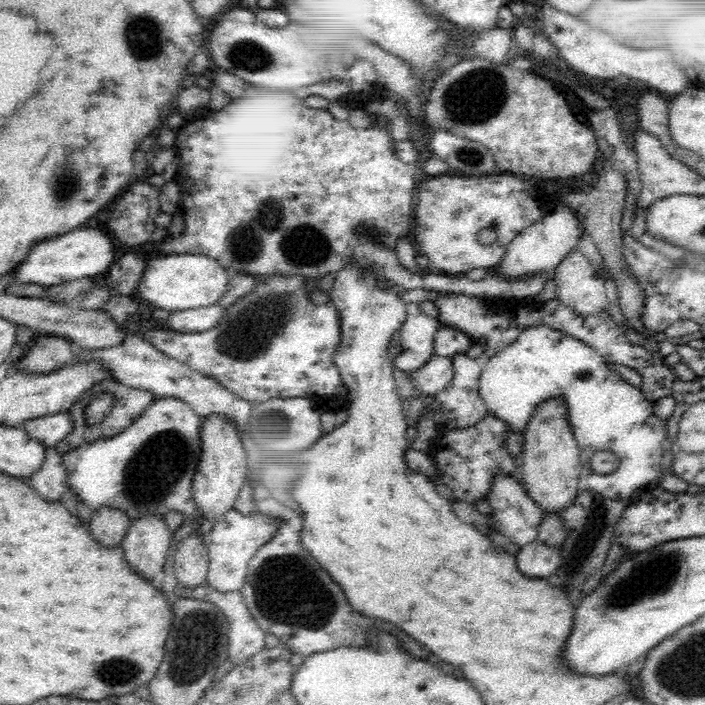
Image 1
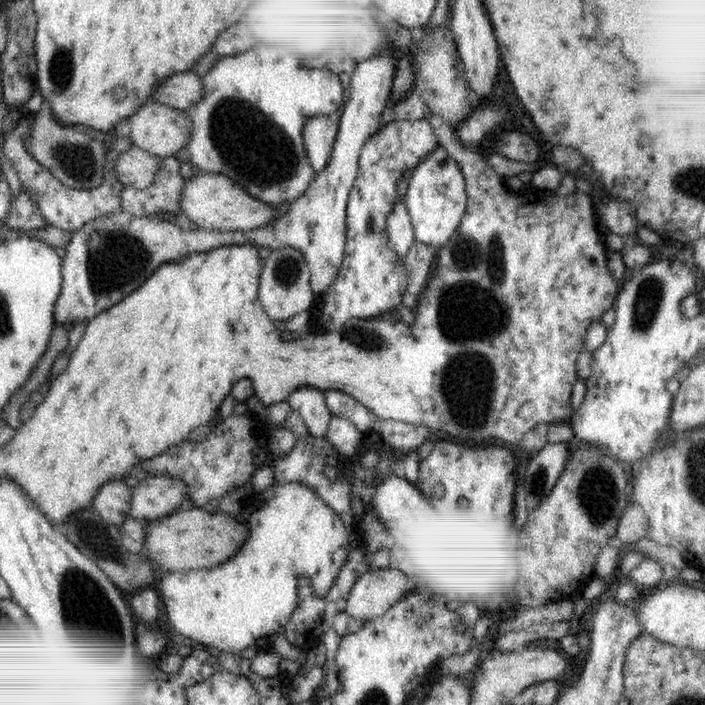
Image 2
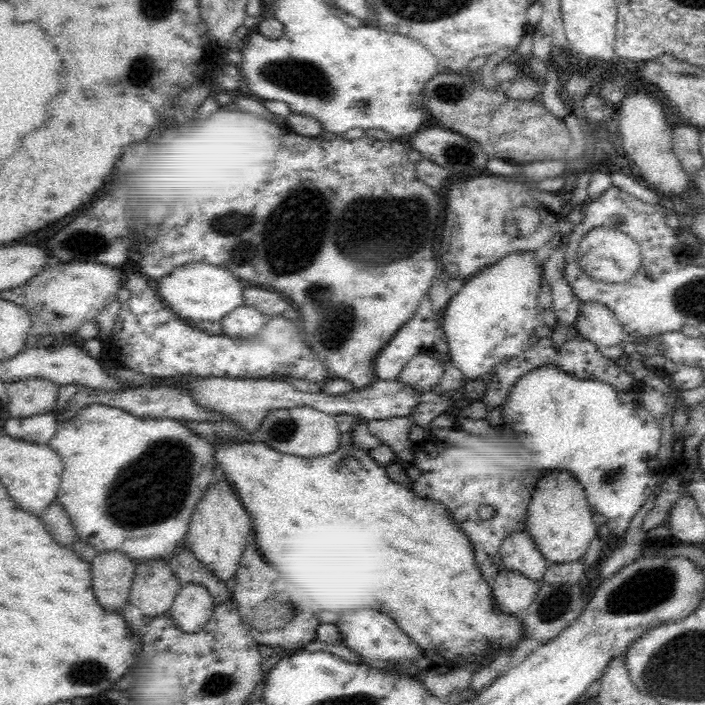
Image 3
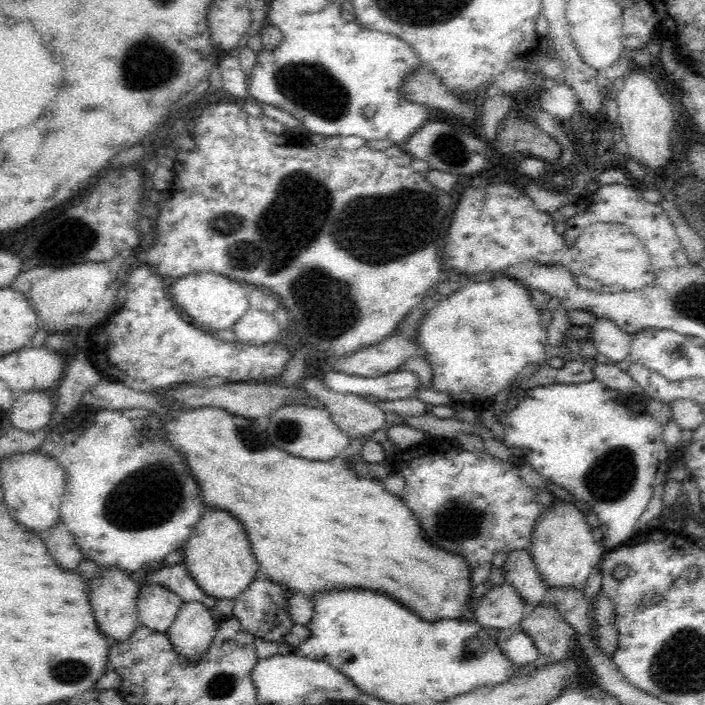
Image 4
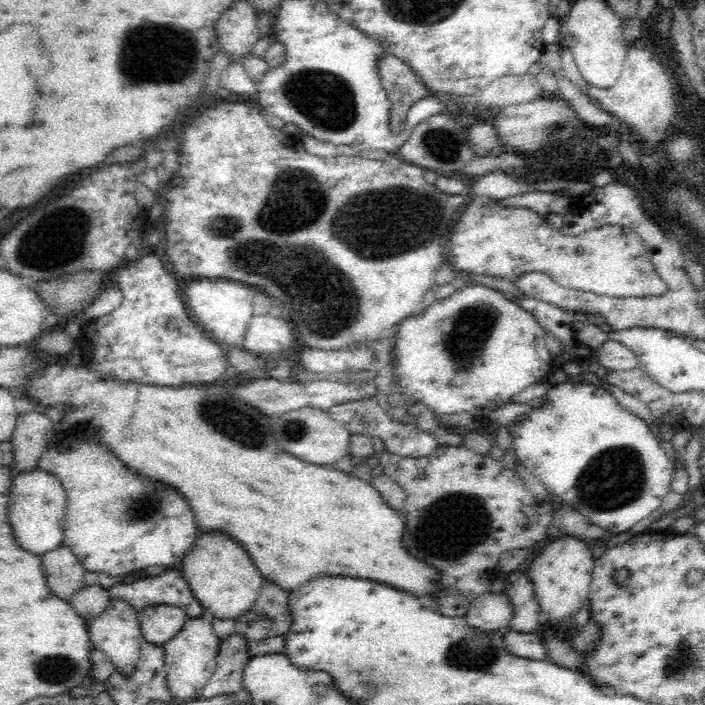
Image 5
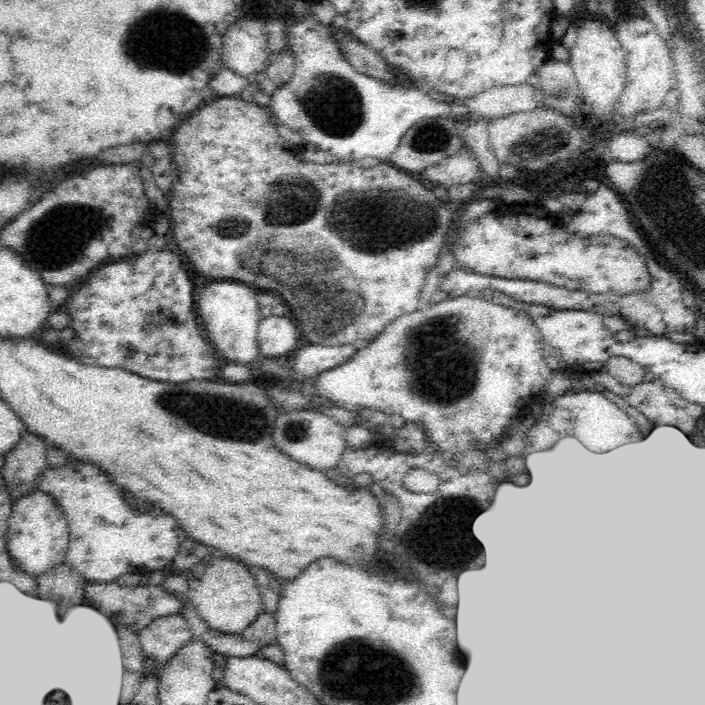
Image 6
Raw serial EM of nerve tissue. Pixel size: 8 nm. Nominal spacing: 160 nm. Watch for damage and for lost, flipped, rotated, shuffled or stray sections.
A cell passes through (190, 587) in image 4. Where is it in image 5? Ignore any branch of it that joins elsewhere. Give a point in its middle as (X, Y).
(171, 588)

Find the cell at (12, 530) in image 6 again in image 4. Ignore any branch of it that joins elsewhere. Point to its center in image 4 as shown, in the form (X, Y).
(35, 486)

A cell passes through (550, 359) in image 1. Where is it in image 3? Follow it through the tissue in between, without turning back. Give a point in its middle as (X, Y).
(603, 436)

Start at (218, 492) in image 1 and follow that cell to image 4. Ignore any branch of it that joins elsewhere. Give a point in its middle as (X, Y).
(218, 556)

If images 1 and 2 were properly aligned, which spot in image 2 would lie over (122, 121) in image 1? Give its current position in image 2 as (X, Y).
(607, 148)

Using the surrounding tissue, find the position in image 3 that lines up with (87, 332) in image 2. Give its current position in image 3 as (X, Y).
(360, 619)

